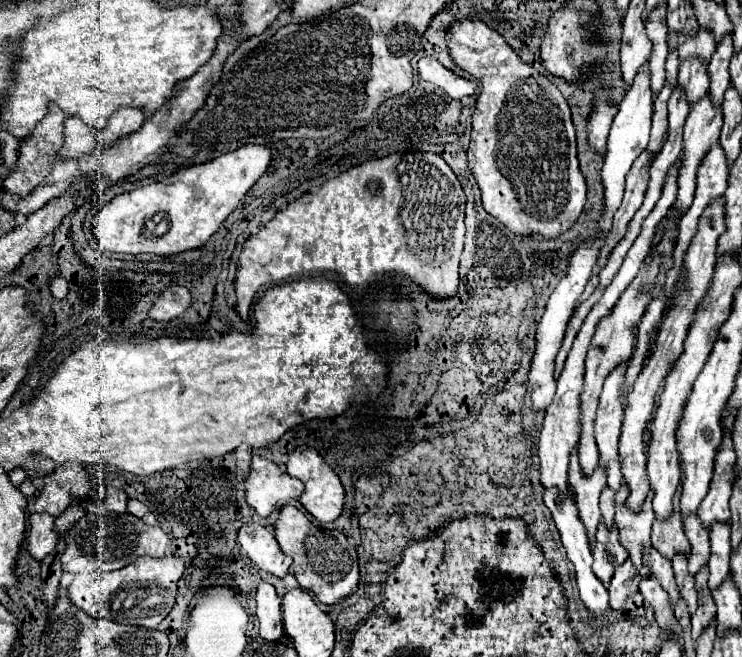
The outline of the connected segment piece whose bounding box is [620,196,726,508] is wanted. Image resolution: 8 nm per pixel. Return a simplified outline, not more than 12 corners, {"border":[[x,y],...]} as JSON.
{"border":[[712,200],[684,256],[686,282],[628,394],[620,464],[628,506],[648,494],[646,426],[654,396],[684,352],[724,234]]}

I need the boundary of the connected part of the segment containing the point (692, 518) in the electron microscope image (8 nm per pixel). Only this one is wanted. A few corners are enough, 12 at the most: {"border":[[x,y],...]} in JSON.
{"border":[[696,514],[684,518],[690,540],[688,568],[698,572],[710,558],[708,528]]}

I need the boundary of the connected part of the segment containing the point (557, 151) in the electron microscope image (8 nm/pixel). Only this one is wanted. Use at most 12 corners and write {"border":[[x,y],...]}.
{"border":[[480,18],[446,30],[480,84],[484,210],[556,238],[586,204],[570,106]]}

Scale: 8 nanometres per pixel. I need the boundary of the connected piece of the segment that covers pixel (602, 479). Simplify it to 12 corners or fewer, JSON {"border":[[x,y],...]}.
{"border":[[578,446],[570,454],[568,486],[576,494],[580,520],[588,538],[600,522],[598,498],[606,486],[602,464],[586,476]]}

